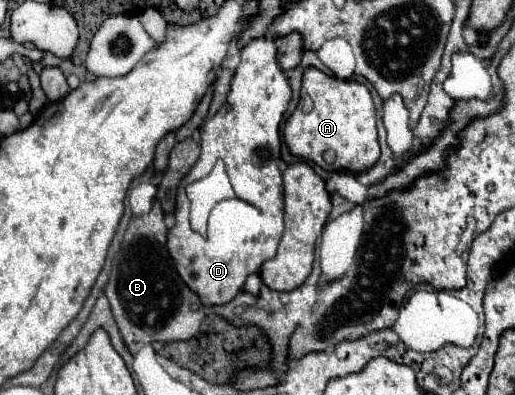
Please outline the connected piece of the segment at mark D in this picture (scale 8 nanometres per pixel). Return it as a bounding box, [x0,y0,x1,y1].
[168,39,292,305]

